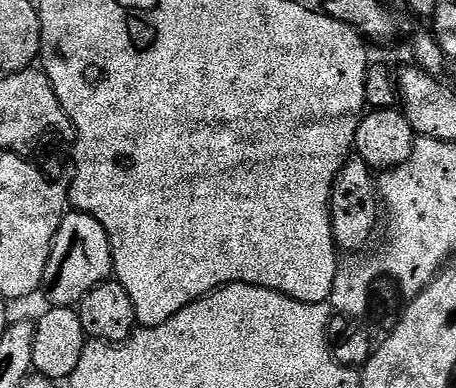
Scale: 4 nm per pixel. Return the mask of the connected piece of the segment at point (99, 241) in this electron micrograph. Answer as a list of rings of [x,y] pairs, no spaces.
[[[70,211],[63,216],[58,234],[54,236],[54,246],[46,264],[46,274],[42,280],[44,294],[54,307],[74,307],[92,287],[107,280],[114,268],[110,240],[104,227],[95,217],[87,213]]]

